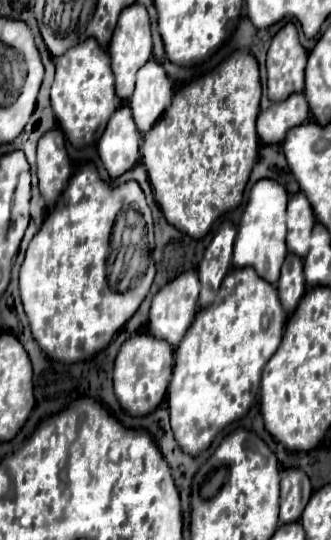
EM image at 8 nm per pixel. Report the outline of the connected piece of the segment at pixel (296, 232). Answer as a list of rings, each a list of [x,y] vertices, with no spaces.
[[[302,192],[290,196],[288,202],[288,252],[294,252],[296,256],[306,256],[310,250],[310,232],[314,228],[314,212],[310,208],[310,202]]]

